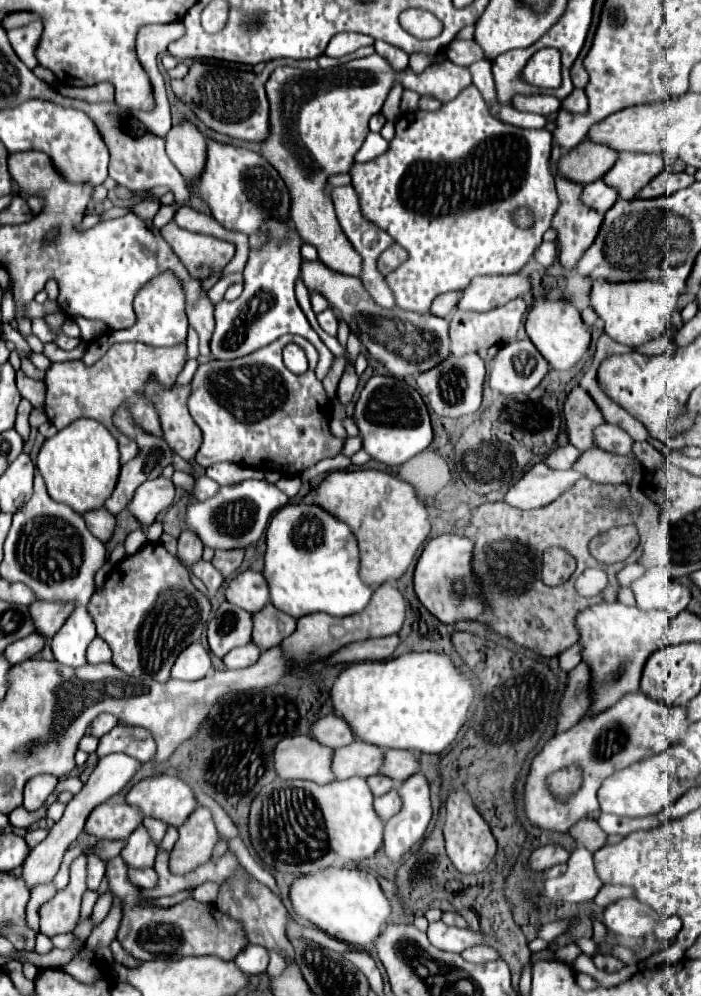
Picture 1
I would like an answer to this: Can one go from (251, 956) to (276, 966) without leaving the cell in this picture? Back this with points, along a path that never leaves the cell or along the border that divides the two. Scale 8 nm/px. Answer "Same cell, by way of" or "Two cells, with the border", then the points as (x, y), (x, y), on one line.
Two cells, with the border (266, 972), (270, 962), (268, 949)

